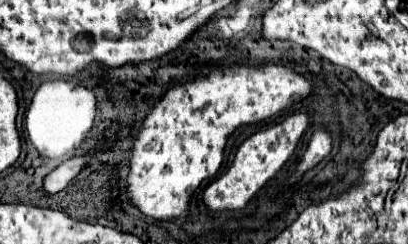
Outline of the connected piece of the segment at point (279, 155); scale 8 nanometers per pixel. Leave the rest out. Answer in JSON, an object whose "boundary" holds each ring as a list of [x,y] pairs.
{"boundary":[[[297,113],[297,115],[289,115],[287,119],[283,119],[277,125],[267,127],[265,131],[257,131],[257,133],[249,135],[239,145],[231,167],[205,189],[203,203],[207,205],[207,209],[211,209],[211,211],[239,211],[239,209],[247,207],[247,203],[255,197],[255,193],[269,179],[273,179],[283,169],[283,165],[291,159],[295,147],[299,145],[299,139],[307,131],[307,127],[309,127],[309,115]]]}

